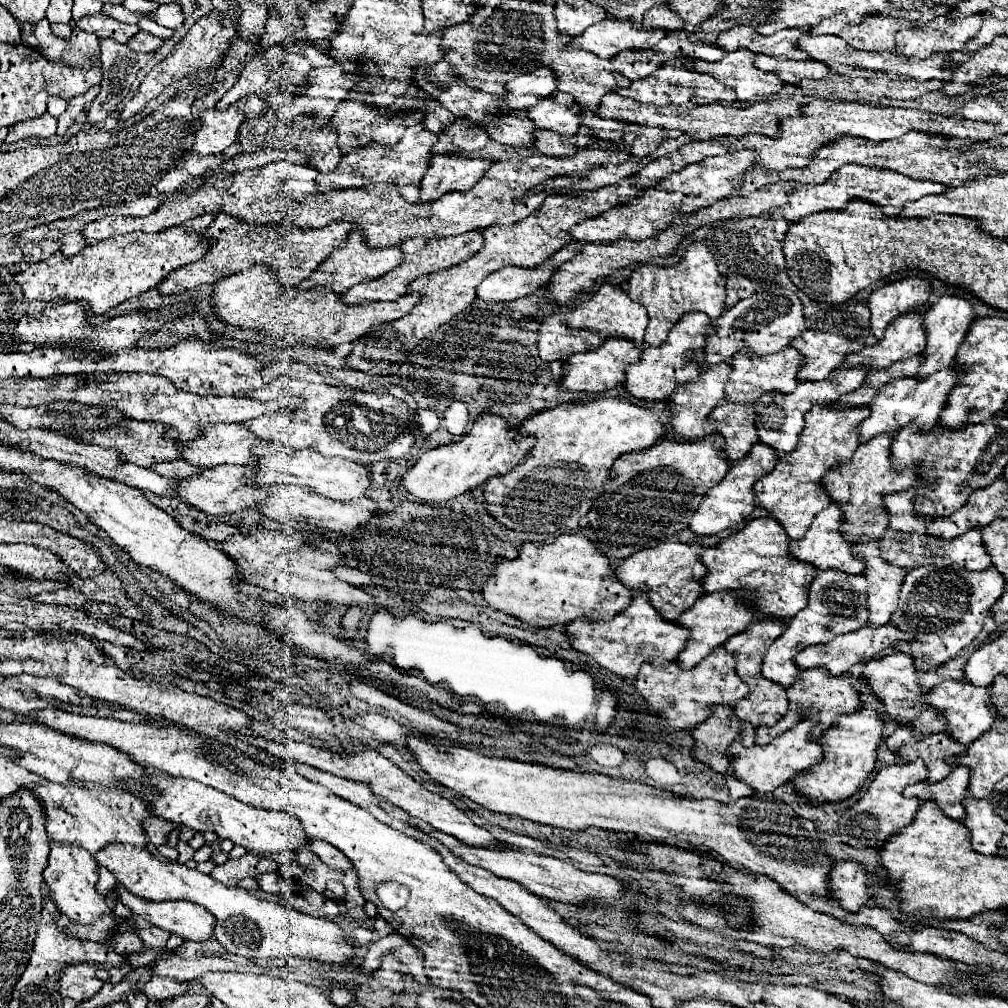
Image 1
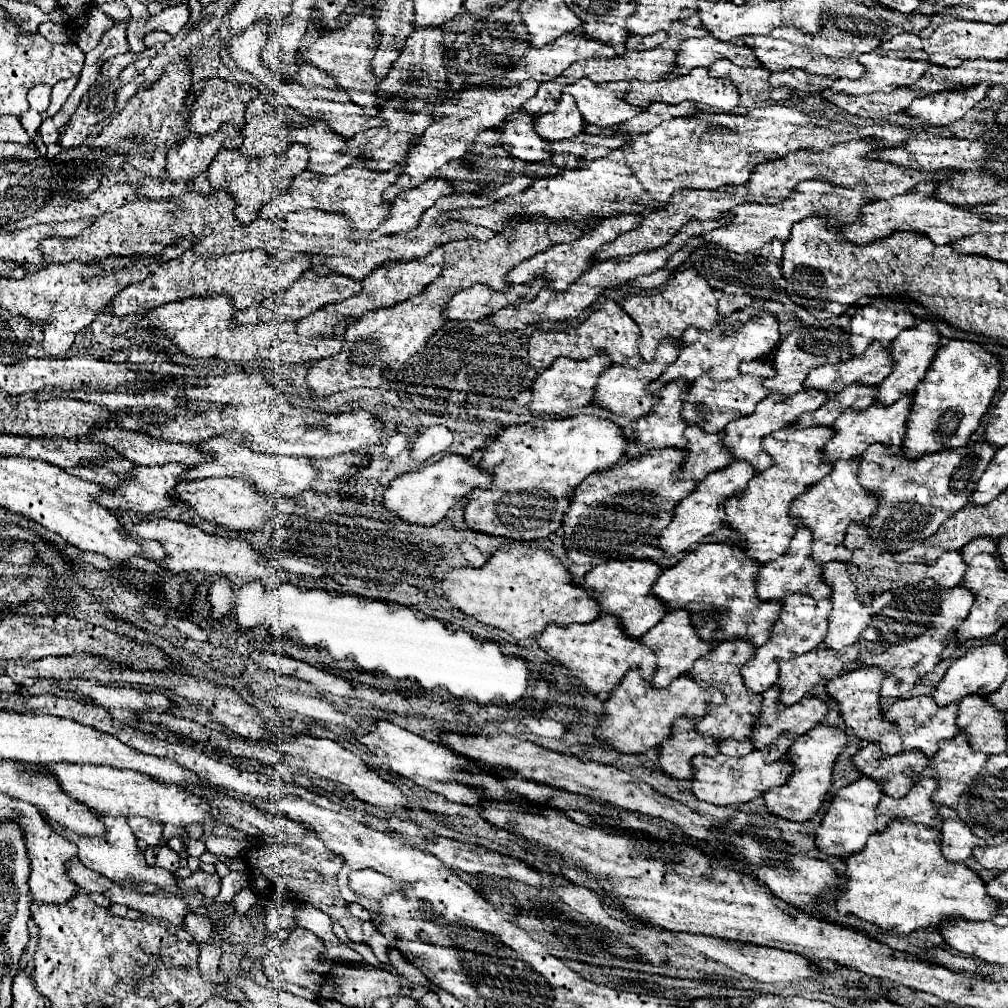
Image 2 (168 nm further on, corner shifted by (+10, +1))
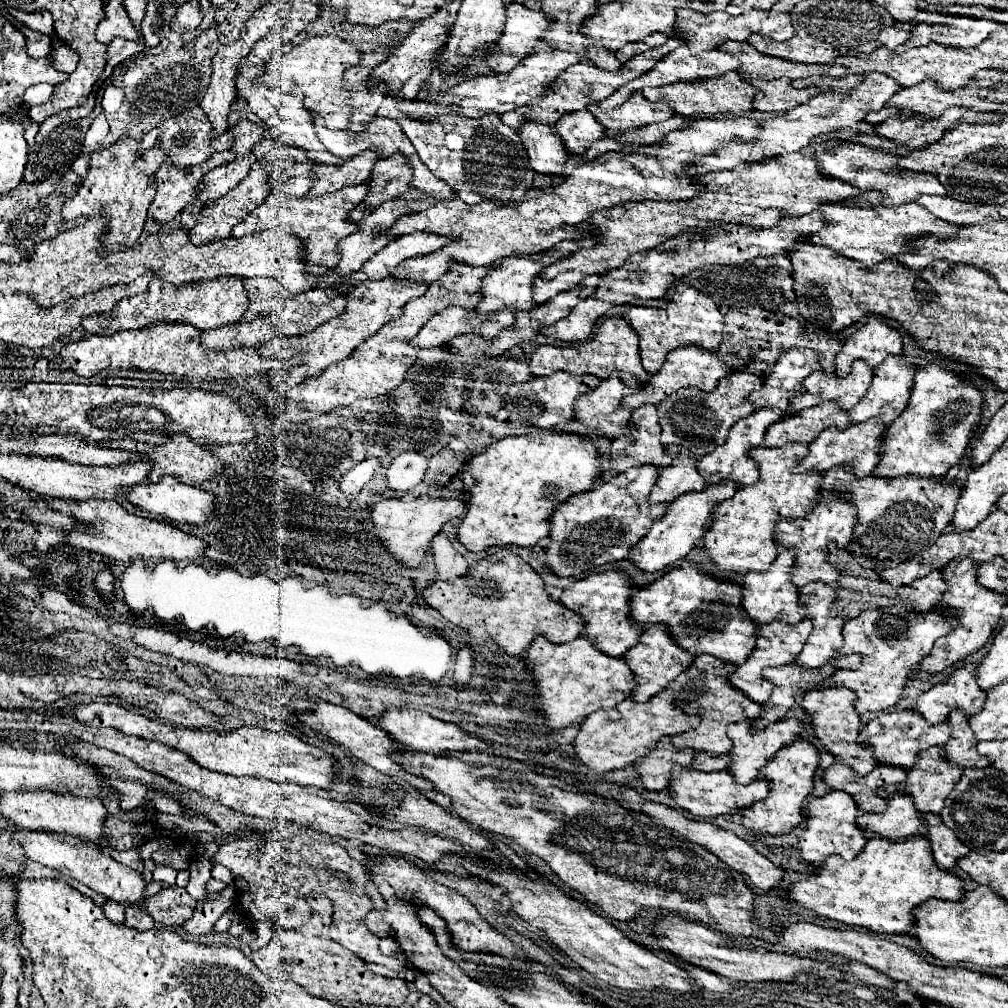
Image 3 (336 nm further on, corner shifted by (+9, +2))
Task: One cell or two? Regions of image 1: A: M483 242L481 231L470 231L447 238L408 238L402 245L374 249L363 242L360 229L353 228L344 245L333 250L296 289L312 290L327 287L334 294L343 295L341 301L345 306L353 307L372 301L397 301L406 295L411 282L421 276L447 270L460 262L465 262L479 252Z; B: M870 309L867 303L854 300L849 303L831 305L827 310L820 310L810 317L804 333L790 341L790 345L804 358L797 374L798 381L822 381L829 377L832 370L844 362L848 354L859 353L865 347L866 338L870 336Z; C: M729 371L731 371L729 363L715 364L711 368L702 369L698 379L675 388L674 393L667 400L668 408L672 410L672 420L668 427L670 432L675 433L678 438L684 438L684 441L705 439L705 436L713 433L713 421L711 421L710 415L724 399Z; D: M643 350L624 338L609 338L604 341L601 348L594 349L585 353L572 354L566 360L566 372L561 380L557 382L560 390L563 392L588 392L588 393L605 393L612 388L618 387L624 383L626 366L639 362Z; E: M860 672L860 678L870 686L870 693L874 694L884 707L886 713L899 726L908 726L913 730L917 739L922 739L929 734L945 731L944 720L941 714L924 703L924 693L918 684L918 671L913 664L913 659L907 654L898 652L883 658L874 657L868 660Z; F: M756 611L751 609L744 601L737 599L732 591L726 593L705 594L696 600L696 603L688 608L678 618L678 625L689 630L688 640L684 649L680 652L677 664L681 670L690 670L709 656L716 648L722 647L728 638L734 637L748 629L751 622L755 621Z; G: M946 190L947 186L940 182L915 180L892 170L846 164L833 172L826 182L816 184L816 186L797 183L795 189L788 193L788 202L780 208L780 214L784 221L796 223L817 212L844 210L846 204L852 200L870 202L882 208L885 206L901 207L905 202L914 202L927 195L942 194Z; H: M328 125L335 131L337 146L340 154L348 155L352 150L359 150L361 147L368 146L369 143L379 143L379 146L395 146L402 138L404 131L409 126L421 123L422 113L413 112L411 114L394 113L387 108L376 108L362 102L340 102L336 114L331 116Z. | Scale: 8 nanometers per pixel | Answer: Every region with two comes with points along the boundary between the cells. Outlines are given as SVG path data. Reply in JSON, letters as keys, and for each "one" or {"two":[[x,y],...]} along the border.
{"A":{"two":[[401,245],[403,257],[398,265],[380,277],[360,281],[349,288],[343,295]]},"B":"one","C":"one","D":"one","E":"one","F":"one","G":"one","H":"one"}

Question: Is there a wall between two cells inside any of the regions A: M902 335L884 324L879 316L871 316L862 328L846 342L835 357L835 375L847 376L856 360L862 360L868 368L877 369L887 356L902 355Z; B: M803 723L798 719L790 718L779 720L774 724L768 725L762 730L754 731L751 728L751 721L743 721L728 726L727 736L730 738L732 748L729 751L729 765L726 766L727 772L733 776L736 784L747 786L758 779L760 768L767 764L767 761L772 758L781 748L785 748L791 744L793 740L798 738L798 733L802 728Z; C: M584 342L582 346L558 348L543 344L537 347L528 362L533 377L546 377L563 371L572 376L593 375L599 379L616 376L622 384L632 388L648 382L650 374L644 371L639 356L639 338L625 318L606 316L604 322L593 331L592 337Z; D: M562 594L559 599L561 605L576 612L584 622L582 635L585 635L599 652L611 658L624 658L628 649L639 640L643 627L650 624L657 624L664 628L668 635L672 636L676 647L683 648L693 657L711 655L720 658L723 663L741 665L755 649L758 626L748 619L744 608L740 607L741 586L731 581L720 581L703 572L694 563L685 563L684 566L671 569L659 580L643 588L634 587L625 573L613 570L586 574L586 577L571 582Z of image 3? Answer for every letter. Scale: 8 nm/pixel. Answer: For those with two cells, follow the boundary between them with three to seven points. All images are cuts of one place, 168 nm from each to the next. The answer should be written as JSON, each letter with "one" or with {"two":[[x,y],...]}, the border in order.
{"A":"one","B":"one","C":"one","D":{"two":[[634,587],[630,592],[628,617],[642,628]]}}

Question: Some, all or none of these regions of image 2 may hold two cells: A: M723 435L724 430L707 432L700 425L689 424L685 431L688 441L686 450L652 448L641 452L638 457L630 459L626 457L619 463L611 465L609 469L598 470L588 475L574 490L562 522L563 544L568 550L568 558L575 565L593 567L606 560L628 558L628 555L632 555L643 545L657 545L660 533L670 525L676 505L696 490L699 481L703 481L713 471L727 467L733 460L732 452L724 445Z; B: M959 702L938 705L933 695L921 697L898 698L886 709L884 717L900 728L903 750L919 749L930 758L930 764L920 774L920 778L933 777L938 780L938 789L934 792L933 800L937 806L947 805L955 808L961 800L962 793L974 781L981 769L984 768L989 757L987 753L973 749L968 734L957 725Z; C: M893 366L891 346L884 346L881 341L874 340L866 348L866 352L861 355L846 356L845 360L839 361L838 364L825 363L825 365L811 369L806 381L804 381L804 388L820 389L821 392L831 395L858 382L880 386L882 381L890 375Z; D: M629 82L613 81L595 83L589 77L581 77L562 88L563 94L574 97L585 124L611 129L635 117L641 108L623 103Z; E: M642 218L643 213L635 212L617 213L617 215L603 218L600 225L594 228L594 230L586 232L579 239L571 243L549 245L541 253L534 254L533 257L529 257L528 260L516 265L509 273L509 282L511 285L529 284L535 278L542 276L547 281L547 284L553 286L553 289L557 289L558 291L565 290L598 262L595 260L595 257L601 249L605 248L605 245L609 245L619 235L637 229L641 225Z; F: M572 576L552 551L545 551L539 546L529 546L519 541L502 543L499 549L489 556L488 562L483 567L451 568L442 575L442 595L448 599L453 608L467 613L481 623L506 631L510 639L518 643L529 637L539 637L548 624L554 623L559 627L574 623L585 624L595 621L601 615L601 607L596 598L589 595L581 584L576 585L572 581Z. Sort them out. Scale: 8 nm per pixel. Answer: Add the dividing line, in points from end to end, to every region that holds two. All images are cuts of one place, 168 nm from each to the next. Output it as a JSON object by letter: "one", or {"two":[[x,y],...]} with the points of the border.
{"A":{"two":[[686,449],[686,455],[678,474],[684,478],[694,478],[698,482]]},"B":{"two":[[962,731],[943,740],[938,745],[937,751],[930,758]]},"C":"one","D":"one","E":"one","F":"one"}

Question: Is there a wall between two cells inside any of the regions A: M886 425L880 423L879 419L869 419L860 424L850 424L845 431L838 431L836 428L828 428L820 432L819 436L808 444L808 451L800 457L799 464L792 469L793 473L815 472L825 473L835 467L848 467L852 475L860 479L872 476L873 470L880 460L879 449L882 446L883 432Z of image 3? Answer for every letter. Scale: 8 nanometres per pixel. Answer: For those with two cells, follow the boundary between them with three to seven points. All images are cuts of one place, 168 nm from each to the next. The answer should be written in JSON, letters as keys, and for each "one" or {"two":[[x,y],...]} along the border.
{"A":"one"}

